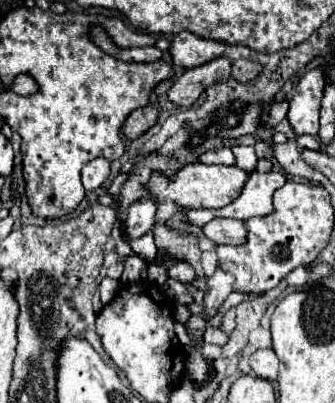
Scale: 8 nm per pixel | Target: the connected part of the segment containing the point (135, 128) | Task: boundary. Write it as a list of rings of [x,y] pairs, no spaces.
[[[143,106],[143,108],[137,108],[135,112],[131,112],[123,124],[123,134],[129,138],[129,140],[135,140],[139,138],[141,134],[145,134],[155,122],[157,122],[157,116],[159,112],[153,108],[153,106]]]

